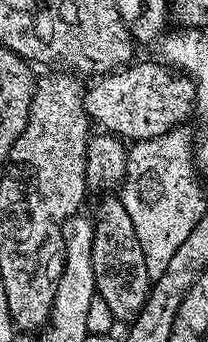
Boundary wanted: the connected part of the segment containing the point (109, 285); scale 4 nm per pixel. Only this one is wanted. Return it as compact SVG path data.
M120 196L105 197L98 203L93 230L95 243L91 247L91 263L95 267L97 296L111 307L114 322L132 322L141 313L151 278L147 259L143 259L143 247L139 247L139 235L135 235L135 223L131 223L131 215L127 215L127 207L123 207Z

